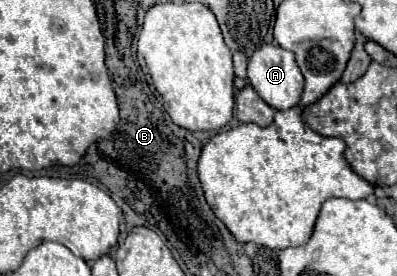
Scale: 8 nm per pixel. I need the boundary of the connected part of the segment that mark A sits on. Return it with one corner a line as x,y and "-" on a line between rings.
262,44
248,60
248,82
260,94
260,98
276,110
288,110
300,102
304,76
294,60
290,50
280,48
278,44

